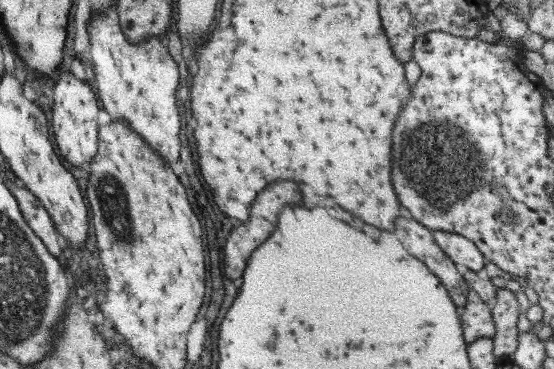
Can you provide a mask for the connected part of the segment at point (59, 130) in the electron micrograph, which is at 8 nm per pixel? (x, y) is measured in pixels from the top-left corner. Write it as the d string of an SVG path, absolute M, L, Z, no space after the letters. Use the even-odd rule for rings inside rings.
M62 72L53 87L53 134L55 134L55 144L59 148L59 154L73 166L86 167L89 161L98 151L98 134L100 132L97 125L99 116L99 104L91 87L85 80L79 80L73 72Z

